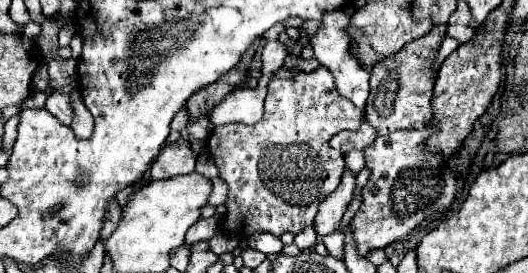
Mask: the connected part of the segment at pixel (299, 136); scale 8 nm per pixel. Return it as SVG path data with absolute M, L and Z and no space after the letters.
M322 65L312 73L298 73L292 79L272 77L264 101L264 117L258 123L218 125L208 137L208 153L220 171L220 179L228 185L222 229L242 237L250 237L256 231L268 231L280 237L282 233L298 235L306 227L312 227L318 205L324 197L336 191L344 173L344 155L332 149L328 141L340 131L357 131L364 119L362 109L340 97L340 93L334 89L330 71Z

